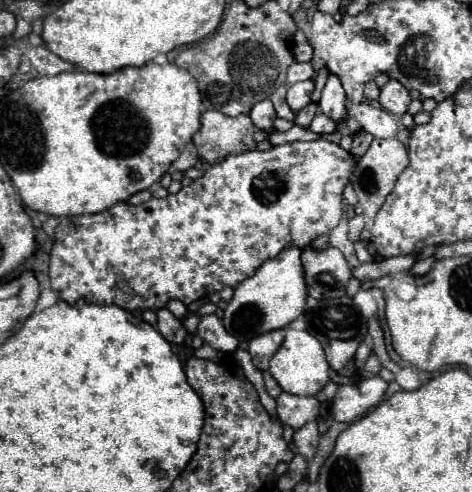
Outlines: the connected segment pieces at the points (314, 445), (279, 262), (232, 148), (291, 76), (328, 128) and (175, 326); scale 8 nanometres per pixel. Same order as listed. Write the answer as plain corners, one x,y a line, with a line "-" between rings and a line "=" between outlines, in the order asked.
308,421
304,427
294,431
294,445
298,447
298,453
306,459
312,459
318,449
318,425
316,421
=
286,247
276,259
264,261
254,277
242,281
234,289
234,297
224,309
226,331
240,341
252,341
266,331
288,327
302,313
306,297
300,249
=
204,111
202,127
192,141
204,163
216,163
226,155
252,151
256,147
254,131
248,115
226,117
220,111
=
294,63
288,69
288,83
298,83
298,81
306,81
314,77
314,69
310,63
=
318,113
310,123
310,131
318,133
318,135
334,135
338,131
338,125
332,119
328,119
326,115
=
158,309
156,311
158,315
158,325
156,329
162,333
162,337
168,341
168,343
176,343
180,345
186,337
186,329
182,327
182,321
176,319
168,309

